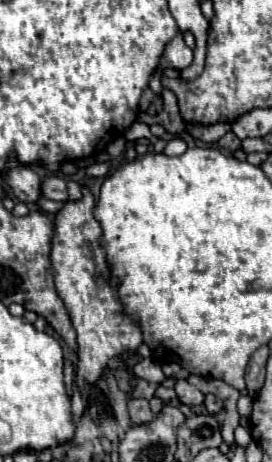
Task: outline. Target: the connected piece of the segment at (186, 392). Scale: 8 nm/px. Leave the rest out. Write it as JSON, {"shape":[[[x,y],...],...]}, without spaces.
{"shape":[[[179,379],[175,385],[175,391],[177,391],[179,401],[185,405],[201,405],[205,399],[203,393],[195,385],[191,385],[187,379]]]}

